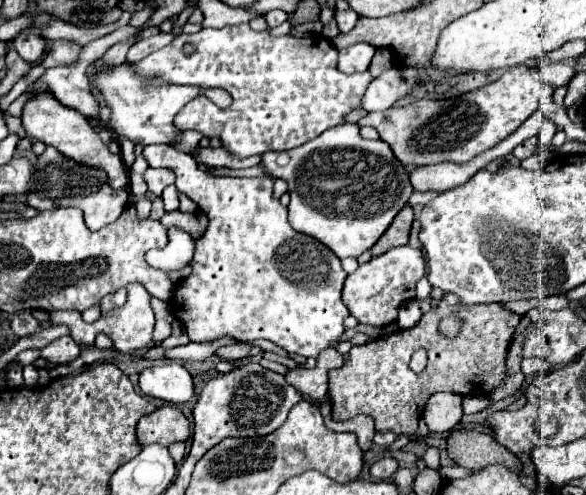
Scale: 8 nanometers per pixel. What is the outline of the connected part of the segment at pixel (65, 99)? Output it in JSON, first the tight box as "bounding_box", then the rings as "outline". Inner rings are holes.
{"bounding_box":[42,26,138,120],"outline":[[[124,26],[124,28],[114,30],[114,32],[112,32],[112,34],[108,34],[108,36],[102,36],[102,38],[98,38],[98,40],[88,42],[88,44],[82,48],[82,52],[80,52],[80,56],[78,56],[78,60],[76,60],[74,64],[48,68],[48,70],[46,70],[46,74],[42,76],[42,82],[44,82],[46,86],[50,86],[52,94],[54,94],[54,96],[56,96],[56,98],[64,104],[64,106],[68,106],[68,108],[74,108],[74,110],[82,112],[82,114],[84,114],[86,118],[90,118],[90,120],[98,118],[98,114],[100,114],[100,104],[98,104],[96,96],[90,92],[90,78],[86,76],[86,68],[88,68],[92,62],[96,62],[100,56],[104,56],[104,52],[106,52],[110,46],[114,46],[116,42],[128,40],[128,36],[134,36],[136,32],[138,32],[138,28]]]}

